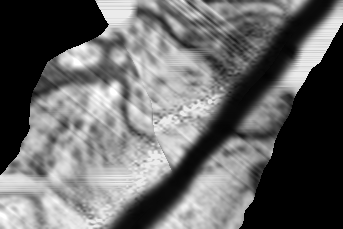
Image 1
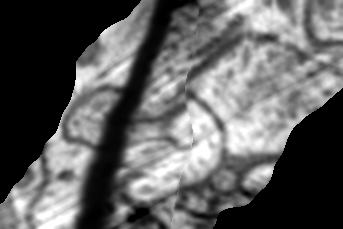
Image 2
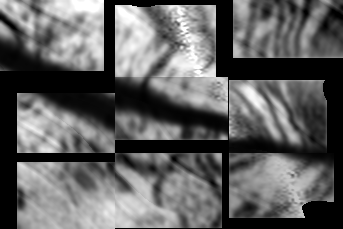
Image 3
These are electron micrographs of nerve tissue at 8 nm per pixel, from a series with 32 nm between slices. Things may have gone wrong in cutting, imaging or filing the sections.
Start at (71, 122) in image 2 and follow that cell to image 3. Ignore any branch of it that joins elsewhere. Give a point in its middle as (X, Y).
(192, 208)

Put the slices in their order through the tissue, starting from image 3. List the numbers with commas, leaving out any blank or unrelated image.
3, 1, 2

